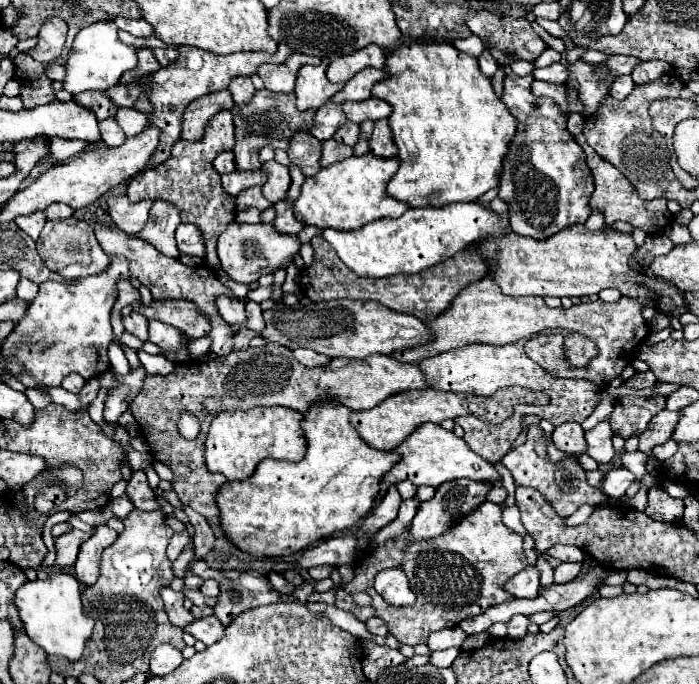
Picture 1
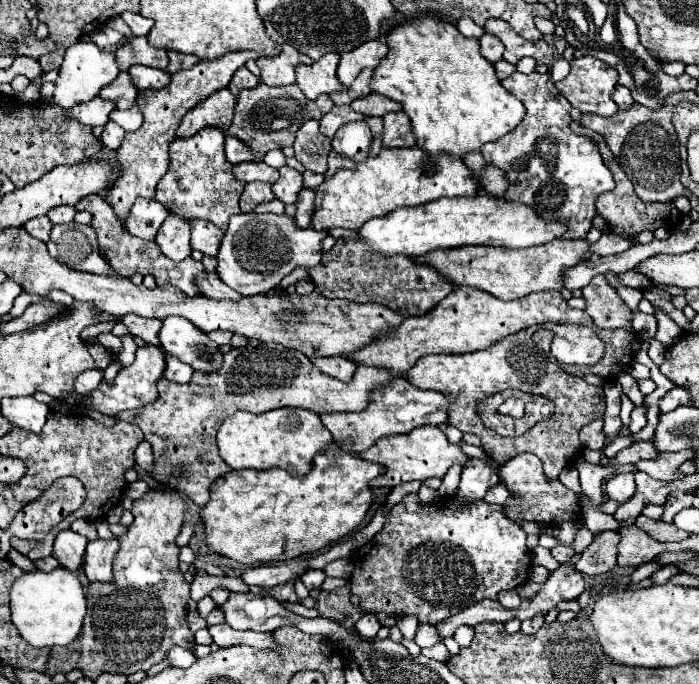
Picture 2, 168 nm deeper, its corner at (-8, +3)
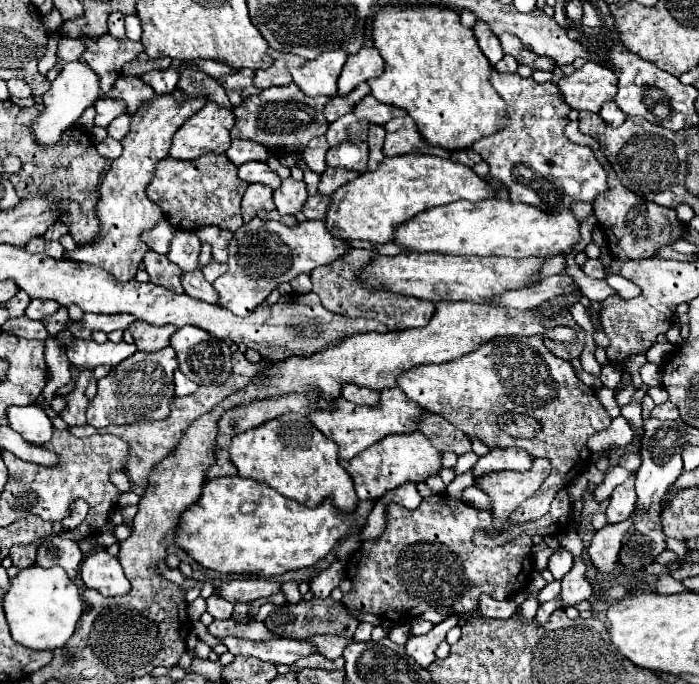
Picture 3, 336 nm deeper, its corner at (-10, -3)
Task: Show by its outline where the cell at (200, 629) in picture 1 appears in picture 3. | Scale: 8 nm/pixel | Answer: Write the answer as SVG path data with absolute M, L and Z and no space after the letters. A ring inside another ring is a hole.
M224 637L222 643L228 647L232 655L250 655L270 663L290 665L304 655L316 653L316 647L304 641L294 639L270 639L270 641L250 641L238 637Z

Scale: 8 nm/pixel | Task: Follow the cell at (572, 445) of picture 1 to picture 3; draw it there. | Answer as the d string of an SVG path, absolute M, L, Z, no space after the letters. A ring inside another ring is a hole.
M616 417L616 419L612 419L608 429L602 429L602 431L594 433L588 439L586 445L594 453L604 453L604 451L610 451L610 449L626 447L632 441L632 437L634 437L634 431L628 425L628 421L624 417Z

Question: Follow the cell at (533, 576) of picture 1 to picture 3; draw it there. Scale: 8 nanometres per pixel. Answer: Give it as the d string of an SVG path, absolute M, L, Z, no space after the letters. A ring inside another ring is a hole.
M482 595L478 603L478 611L490 619L510 619L518 611L518 605L512 599L496 601L490 595Z

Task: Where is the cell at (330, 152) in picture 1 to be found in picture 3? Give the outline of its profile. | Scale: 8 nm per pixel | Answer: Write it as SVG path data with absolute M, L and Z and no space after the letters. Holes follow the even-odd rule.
M328 167L320 177L318 191L322 195L332 195L340 185L344 185L344 183L348 183L356 177L358 177L358 171L348 171L348 169L342 169L342 167Z

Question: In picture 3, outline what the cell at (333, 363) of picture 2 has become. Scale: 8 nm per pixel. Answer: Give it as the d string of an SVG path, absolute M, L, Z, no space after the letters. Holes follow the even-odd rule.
M344 383L342 397L352 403L360 403L360 405L376 405L378 403L378 391L368 389L368 387L358 387L356 383Z

